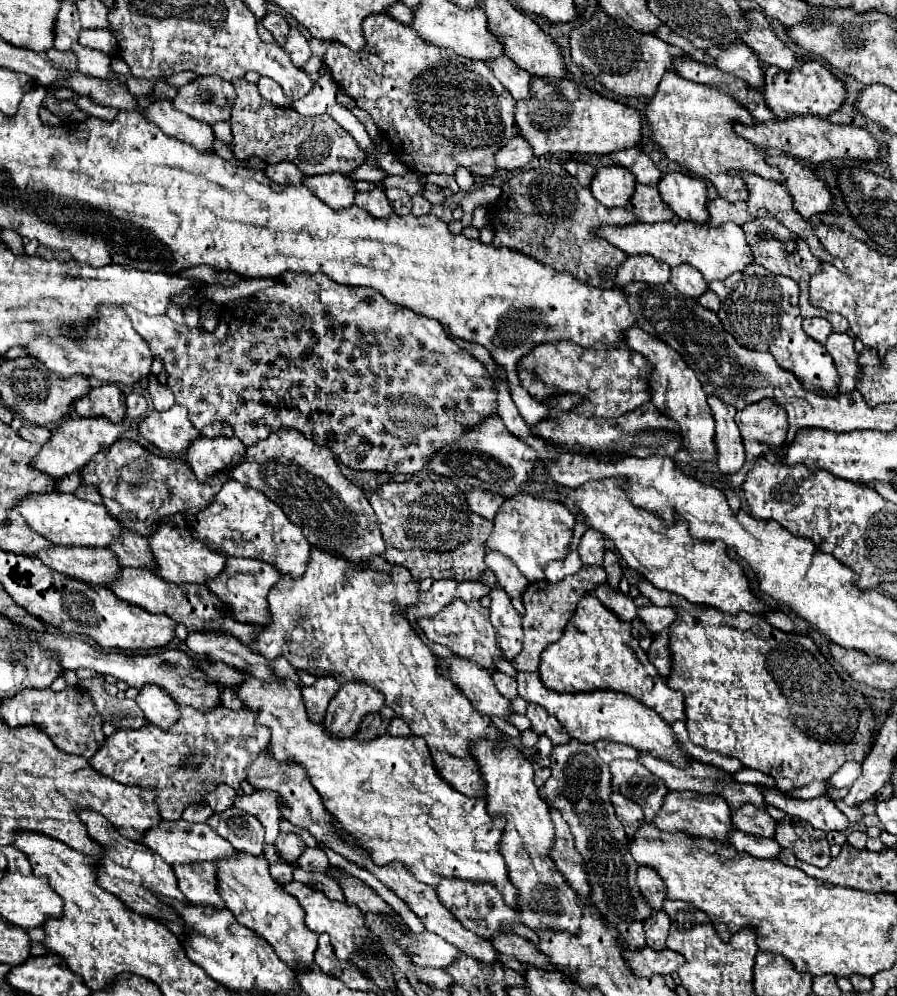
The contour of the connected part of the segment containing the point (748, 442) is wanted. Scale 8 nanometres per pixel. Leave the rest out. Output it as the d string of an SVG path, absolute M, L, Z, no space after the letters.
M759 400L735 414L735 422L741 430L747 462L757 456L779 450L787 436L787 414L771 400Z

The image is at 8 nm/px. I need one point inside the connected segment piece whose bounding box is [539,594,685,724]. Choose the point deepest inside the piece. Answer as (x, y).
(597, 651)

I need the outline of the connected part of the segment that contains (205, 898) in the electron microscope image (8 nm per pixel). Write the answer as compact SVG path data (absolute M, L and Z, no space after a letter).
M205 862L199 866L173 866L173 870L179 880L179 890L191 904L225 908L223 898L219 898L217 892L215 864Z

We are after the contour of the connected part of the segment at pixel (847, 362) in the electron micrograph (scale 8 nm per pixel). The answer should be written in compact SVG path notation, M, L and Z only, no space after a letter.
M833 332L827 340L827 352L833 356L839 372L839 392L855 390L855 378L859 376L857 354L853 350L853 338L849 334Z

